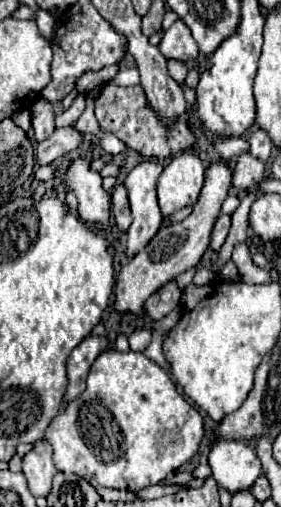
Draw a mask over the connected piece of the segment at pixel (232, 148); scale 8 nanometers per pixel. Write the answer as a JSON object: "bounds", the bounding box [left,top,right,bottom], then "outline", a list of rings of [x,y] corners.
{"bounds":[213,136,249,160],"outline":[[[221,136],[213,138],[213,146],[221,154],[221,158],[225,158],[225,160],[233,160],[233,158],[245,154],[247,148],[249,148],[247,140],[235,138],[235,136],[231,136],[231,138],[221,138]]]}

